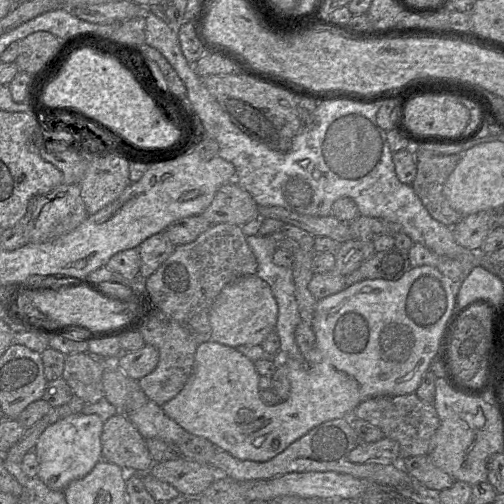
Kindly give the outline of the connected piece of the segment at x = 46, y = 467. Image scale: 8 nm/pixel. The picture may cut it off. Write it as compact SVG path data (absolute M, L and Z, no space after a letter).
M77 413L48 426L33 449L39 462L37 477L50 489L63 491L70 482L86 476L102 459L103 425L104 422L96 414Z

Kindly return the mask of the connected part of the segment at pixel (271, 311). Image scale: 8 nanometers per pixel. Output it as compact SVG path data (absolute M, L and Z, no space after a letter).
M256 274L238 277L224 286L209 310L211 340L233 348L239 345L261 345L265 337L275 330L277 316L278 305L268 283Z

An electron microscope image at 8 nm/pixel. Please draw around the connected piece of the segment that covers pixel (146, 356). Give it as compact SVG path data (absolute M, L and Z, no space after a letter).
M145 344L137 351L121 353L113 362L126 376L138 381L156 368L158 360L158 350L150 344Z

